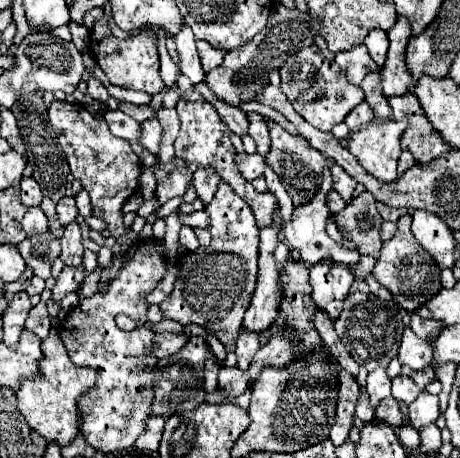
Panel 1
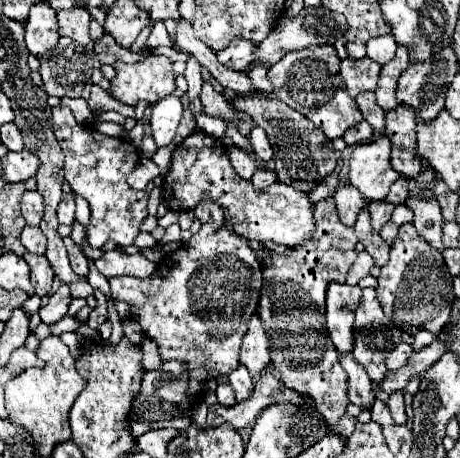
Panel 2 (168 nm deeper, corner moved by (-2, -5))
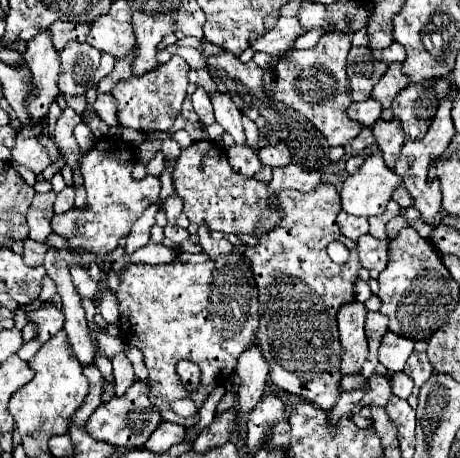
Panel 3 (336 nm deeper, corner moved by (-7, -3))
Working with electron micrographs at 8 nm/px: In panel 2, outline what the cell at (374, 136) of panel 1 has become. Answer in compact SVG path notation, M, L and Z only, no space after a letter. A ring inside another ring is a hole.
M381 135L371 143L355 145L351 153L349 183L359 189L367 201L383 201L389 193L389 187L401 177L393 171L391 161L391 141Z

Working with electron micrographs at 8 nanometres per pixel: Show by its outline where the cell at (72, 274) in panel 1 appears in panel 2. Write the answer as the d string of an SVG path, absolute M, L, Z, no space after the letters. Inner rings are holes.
M61 285L61 287L49 297L49 303L47 303L45 307L41 307L41 311L39 311L41 321L43 321L45 325L53 325L55 321L59 321L63 315L67 315L69 301L71 301L69 287L67 287L67 285Z

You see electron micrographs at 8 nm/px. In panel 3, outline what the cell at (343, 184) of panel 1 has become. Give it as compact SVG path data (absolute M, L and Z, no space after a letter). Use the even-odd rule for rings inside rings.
M340 211L338 213L338 225L340 225L340 231L348 239L358 241L358 237L368 231L368 217L352 217L346 211Z

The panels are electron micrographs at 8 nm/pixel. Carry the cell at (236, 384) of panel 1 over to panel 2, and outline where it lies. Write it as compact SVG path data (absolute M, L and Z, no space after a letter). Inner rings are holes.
M219 385L217 387L217 391L215 391L215 395L217 395L217 403L219 405L235 405L237 401L235 401L235 395L233 395L233 389L229 387L229 385Z

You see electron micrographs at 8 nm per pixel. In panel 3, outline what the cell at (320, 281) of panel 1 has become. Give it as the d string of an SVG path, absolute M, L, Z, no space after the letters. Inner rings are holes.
M360 301L344 303L338 309L338 329L340 329L340 343L342 343L340 371L344 375L358 373L368 357L368 343L364 335L366 313L368 309Z

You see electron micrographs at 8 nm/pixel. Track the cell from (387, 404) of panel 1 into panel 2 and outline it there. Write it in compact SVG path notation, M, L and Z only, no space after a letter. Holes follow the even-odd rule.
M395 391L395 393L391 393L391 397L389 397L389 401L387 401L387 407L391 409L391 415L393 415L395 423L405 425L405 421L407 421L407 413L405 413L403 391Z

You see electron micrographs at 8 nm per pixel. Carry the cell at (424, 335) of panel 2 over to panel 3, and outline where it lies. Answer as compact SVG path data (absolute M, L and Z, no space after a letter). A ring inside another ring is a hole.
M412 353L408 357L408 363L404 367L404 373L414 381L416 387L422 387L426 383L426 379L432 375L432 365L426 353Z

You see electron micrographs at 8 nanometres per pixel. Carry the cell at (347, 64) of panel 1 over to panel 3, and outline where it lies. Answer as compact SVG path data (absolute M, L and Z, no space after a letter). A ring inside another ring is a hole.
M352 47L348 53L346 73L350 79L352 101L364 101L370 97L378 79L386 73L386 65L374 59L372 51L366 51L366 47Z

